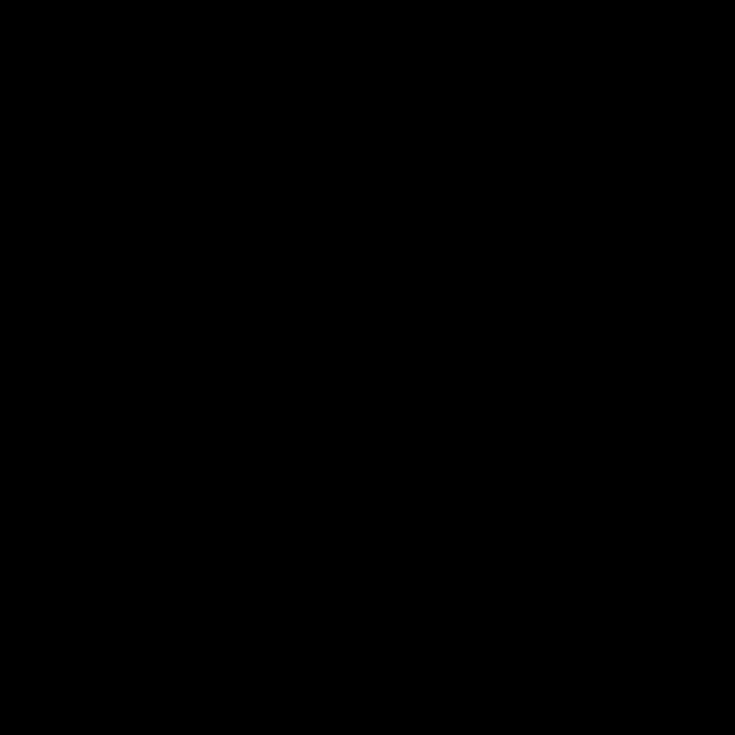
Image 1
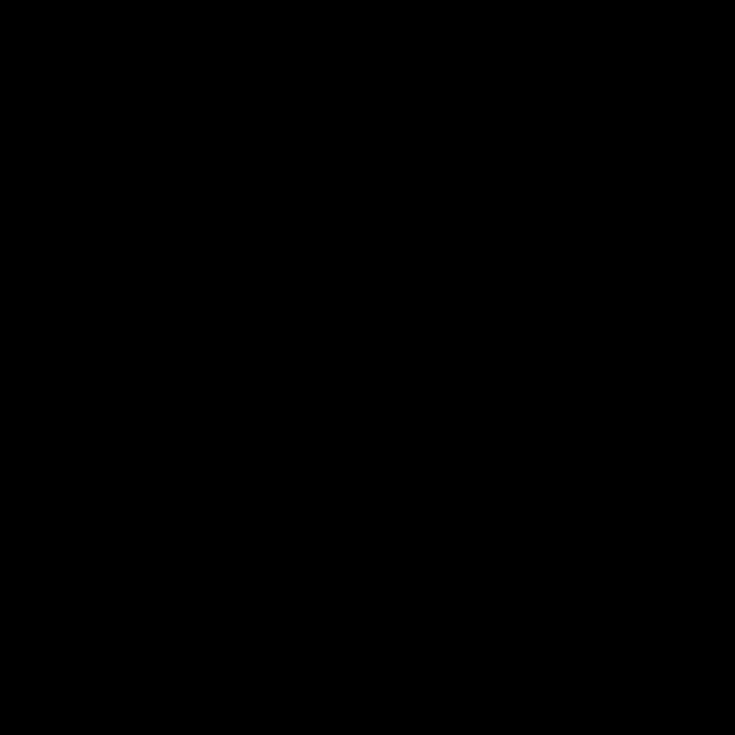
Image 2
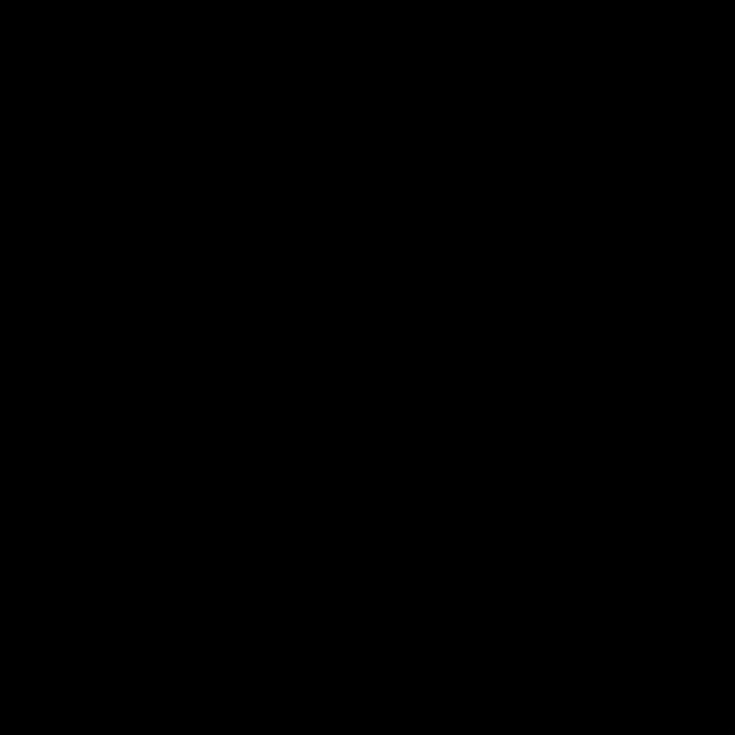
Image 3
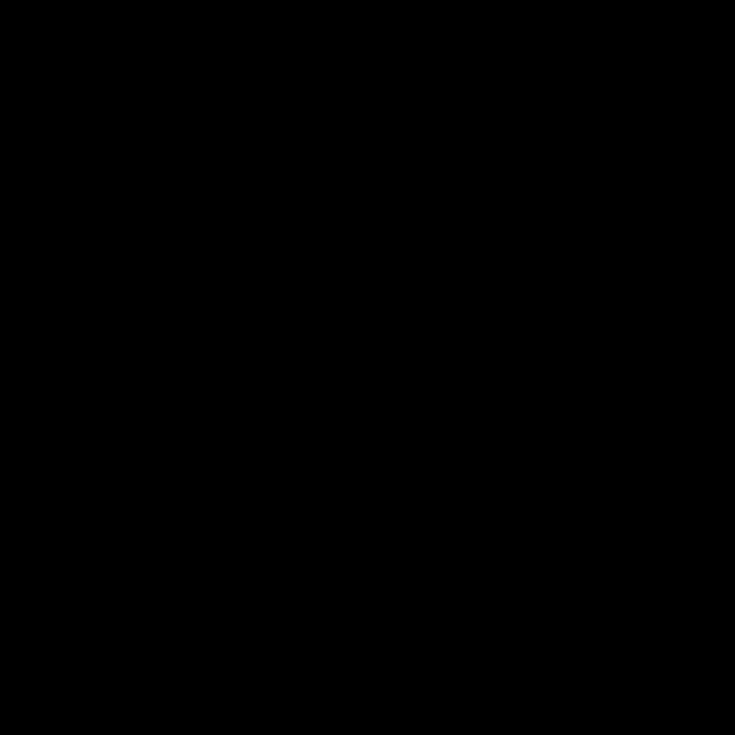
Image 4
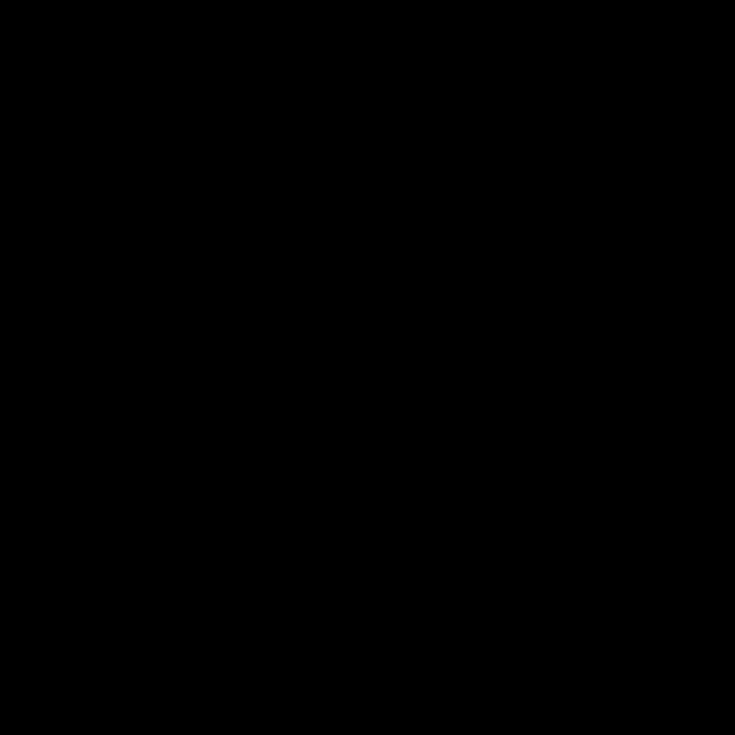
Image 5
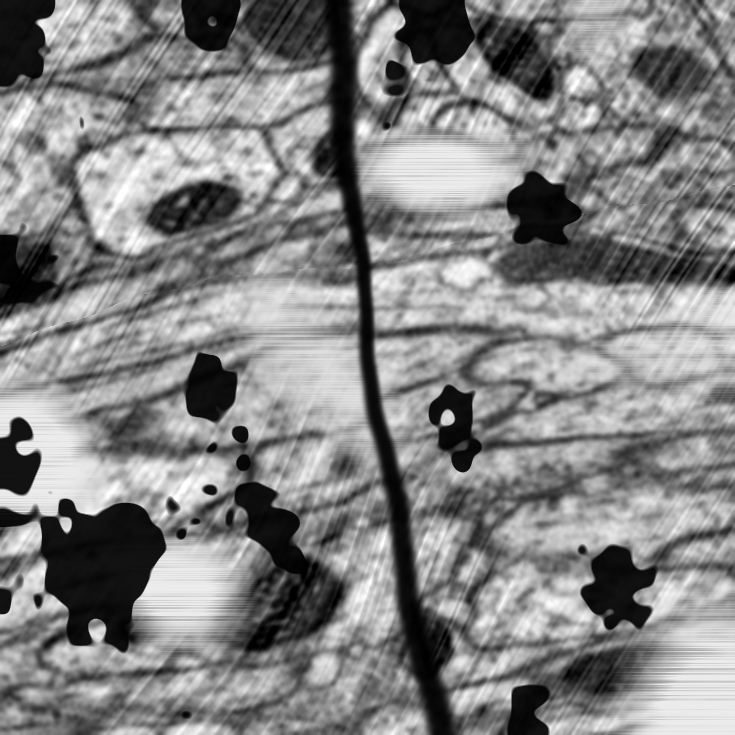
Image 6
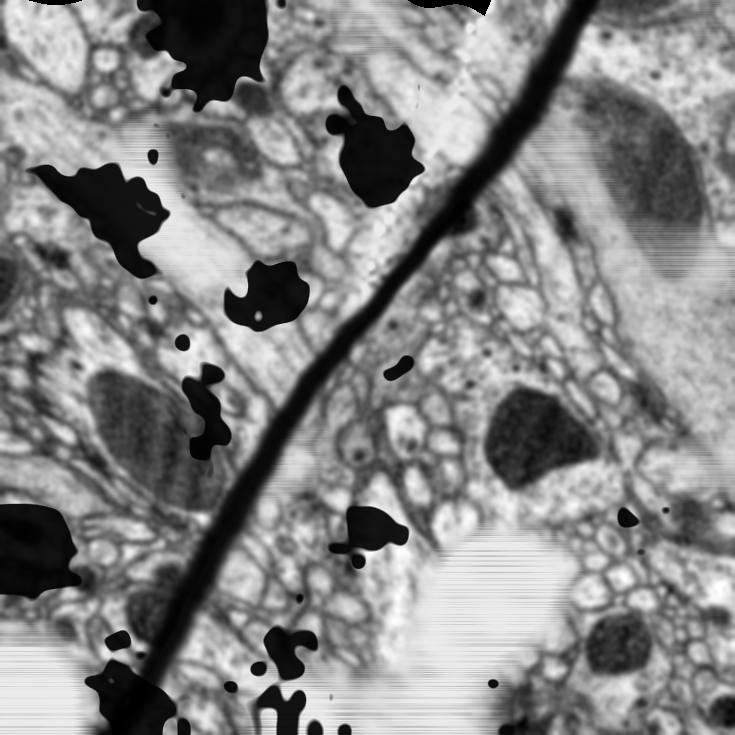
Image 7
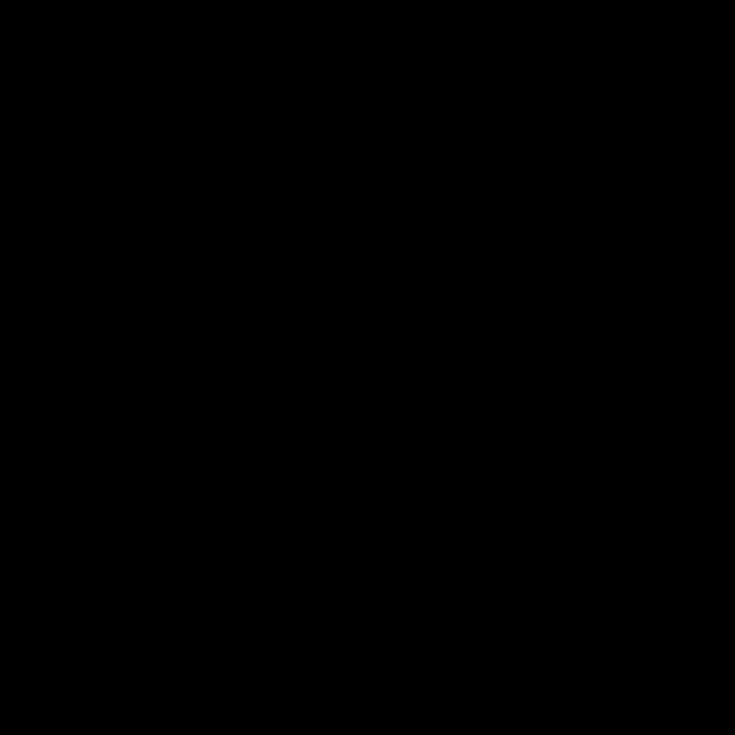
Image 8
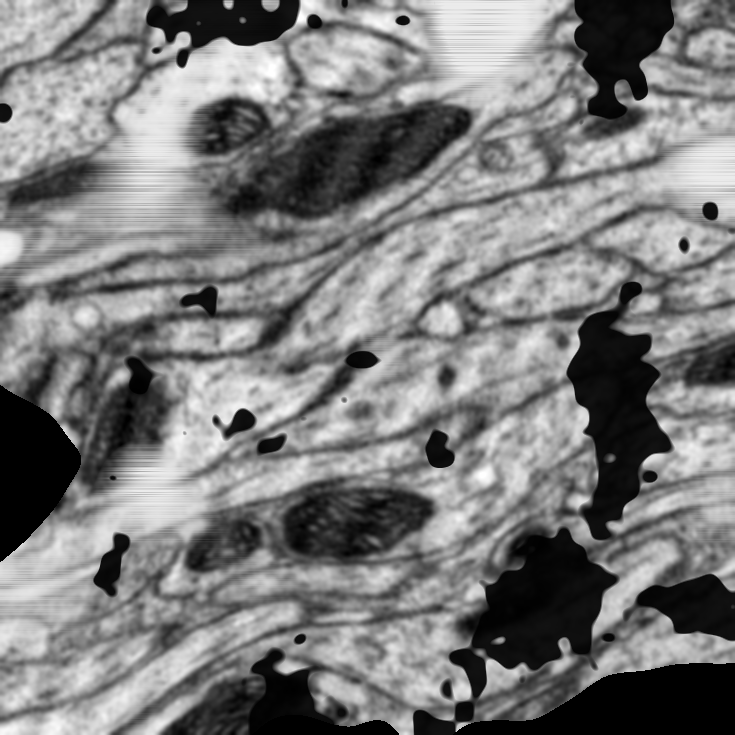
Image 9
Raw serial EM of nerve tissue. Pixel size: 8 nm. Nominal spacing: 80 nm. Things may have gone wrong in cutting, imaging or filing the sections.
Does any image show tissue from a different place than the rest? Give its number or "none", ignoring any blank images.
7

